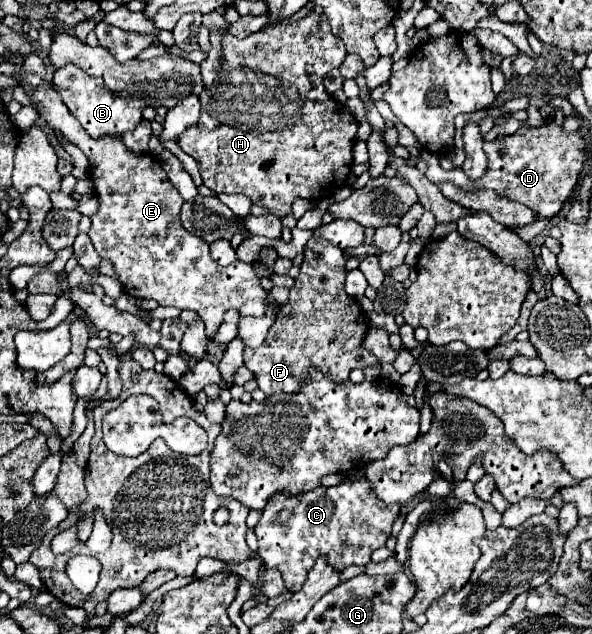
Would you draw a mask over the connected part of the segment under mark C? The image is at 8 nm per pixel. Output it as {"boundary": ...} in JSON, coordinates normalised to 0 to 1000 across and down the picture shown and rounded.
{"boundary":[[[618,756],[568,768],[534,768],[510,781],[466,778],[453,787],[443,819],[429,834],[439,860],[436,875],[449,897],[470,897],[476,904],[486,929],[497,935],[507,932],[541,872],[554,872],[557,885],[578,897],[625,888],[628,869],[652,860],[672,809],[676,797],[642,790]]]}

